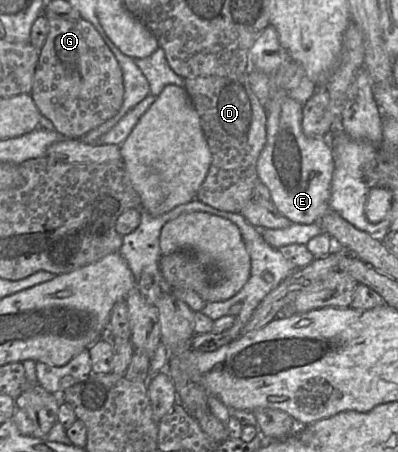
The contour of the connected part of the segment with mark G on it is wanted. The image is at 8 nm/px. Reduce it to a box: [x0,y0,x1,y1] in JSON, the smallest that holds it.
[30,18,124,139]

